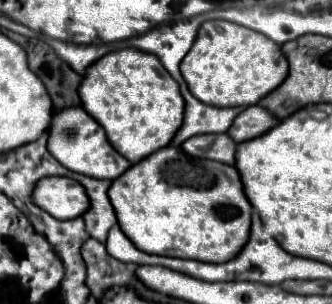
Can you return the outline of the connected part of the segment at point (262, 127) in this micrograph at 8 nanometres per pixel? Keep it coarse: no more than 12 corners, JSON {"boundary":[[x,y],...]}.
{"boundary":[[258,105],[232,121],[228,135],[236,143],[262,135],[276,119]]}

